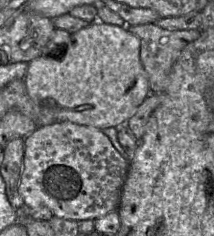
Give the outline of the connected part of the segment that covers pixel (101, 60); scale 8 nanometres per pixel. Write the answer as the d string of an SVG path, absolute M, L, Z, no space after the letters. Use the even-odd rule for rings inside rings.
M96 21L71 34L69 42L56 55L41 55L28 63L24 76L27 93L36 105L36 126L59 122L106 129L125 126L151 91L147 73L140 60L139 38L121 26Z

